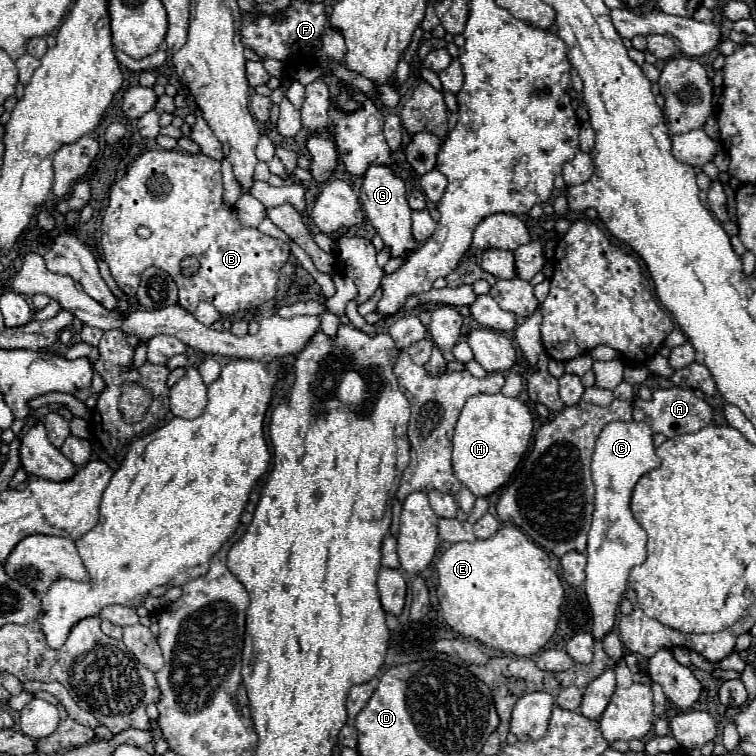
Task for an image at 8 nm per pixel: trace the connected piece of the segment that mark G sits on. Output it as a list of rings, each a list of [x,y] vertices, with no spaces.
[[[370,166],[368,172],[364,174],[362,182],[362,194],[360,194],[362,208],[374,226],[374,230],[382,236],[384,246],[390,248],[392,258],[408,258],[412,252],[418,248],[418,242],[412,236],[412,220],[410,220],[410,206],[406,202],[406,190],[404,182],[394,174],[392,168],[388,166]]]

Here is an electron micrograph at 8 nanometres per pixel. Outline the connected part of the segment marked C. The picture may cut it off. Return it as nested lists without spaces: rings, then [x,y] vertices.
[[[612,422],[608,424],[598,440],[592,458],[592,480],[596,486],[594,498],[594,518],[588,532],[588,564],[586,564],[586,598],[594,616],[592,634],[596,640],[602,640],[606,632],[614,626],[616,608],[628,586],[628,572],[646,560],[646,542],[648,536],[644,528],[636,522],[630,510],[630,498],[636,482],[646,472],[660,466],[652,444],[652,430],[646,422]]]

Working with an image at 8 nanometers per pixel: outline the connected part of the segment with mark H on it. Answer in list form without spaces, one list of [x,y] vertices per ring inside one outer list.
[[[476,394],[464,404],[454,428],[452,466],[456,478],[474,494],[488,496],[508,482],[532,438],[534,422],[518,398],[504,394]]]

